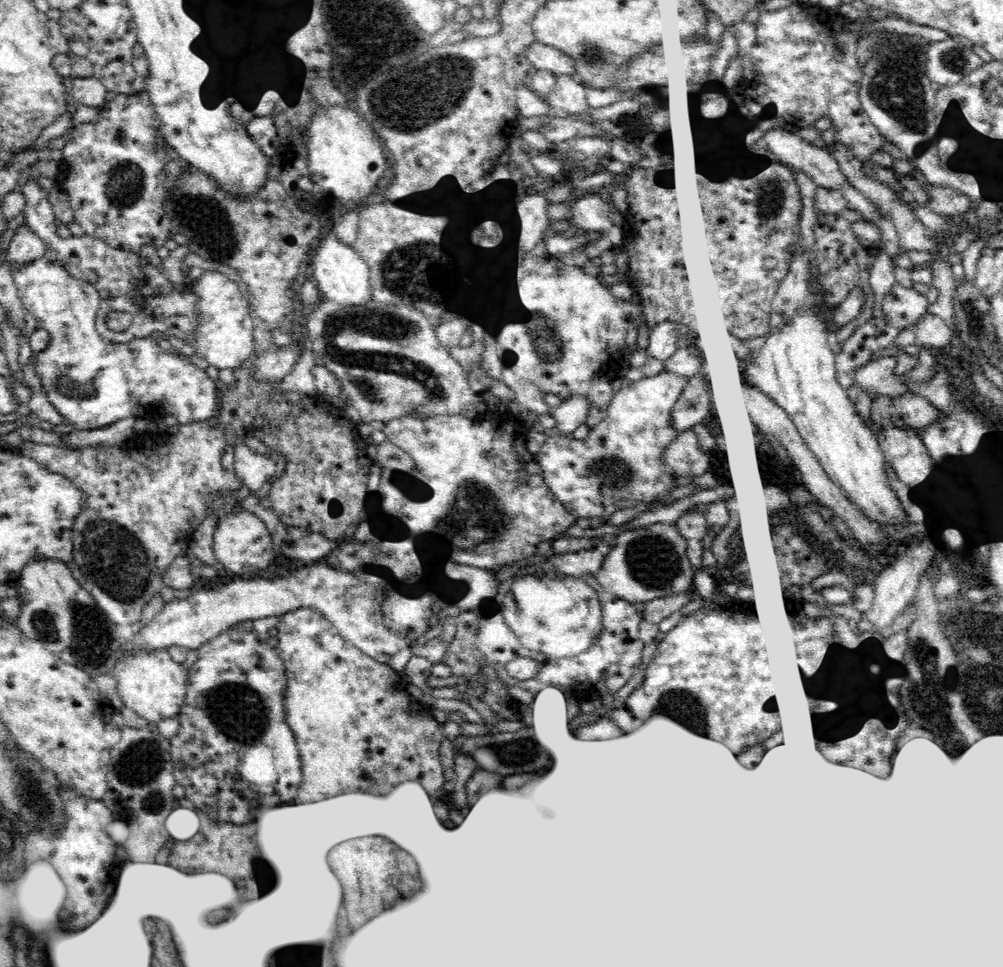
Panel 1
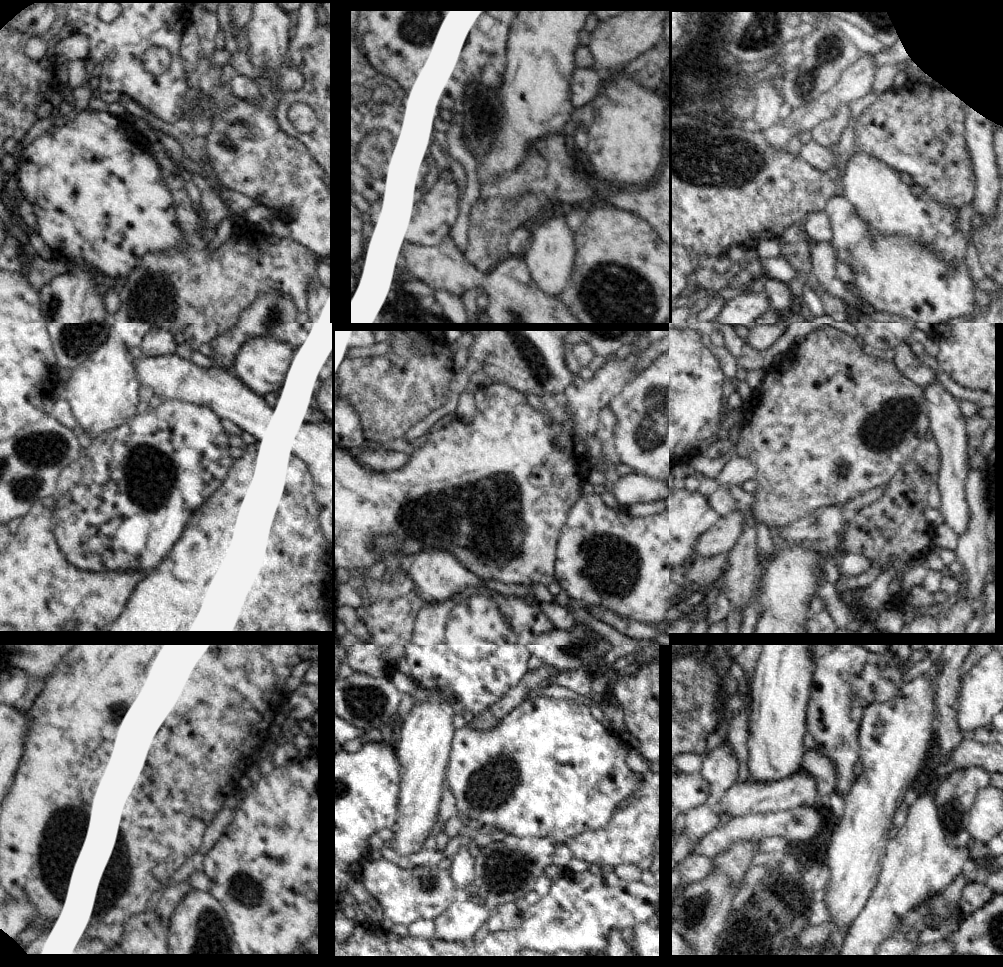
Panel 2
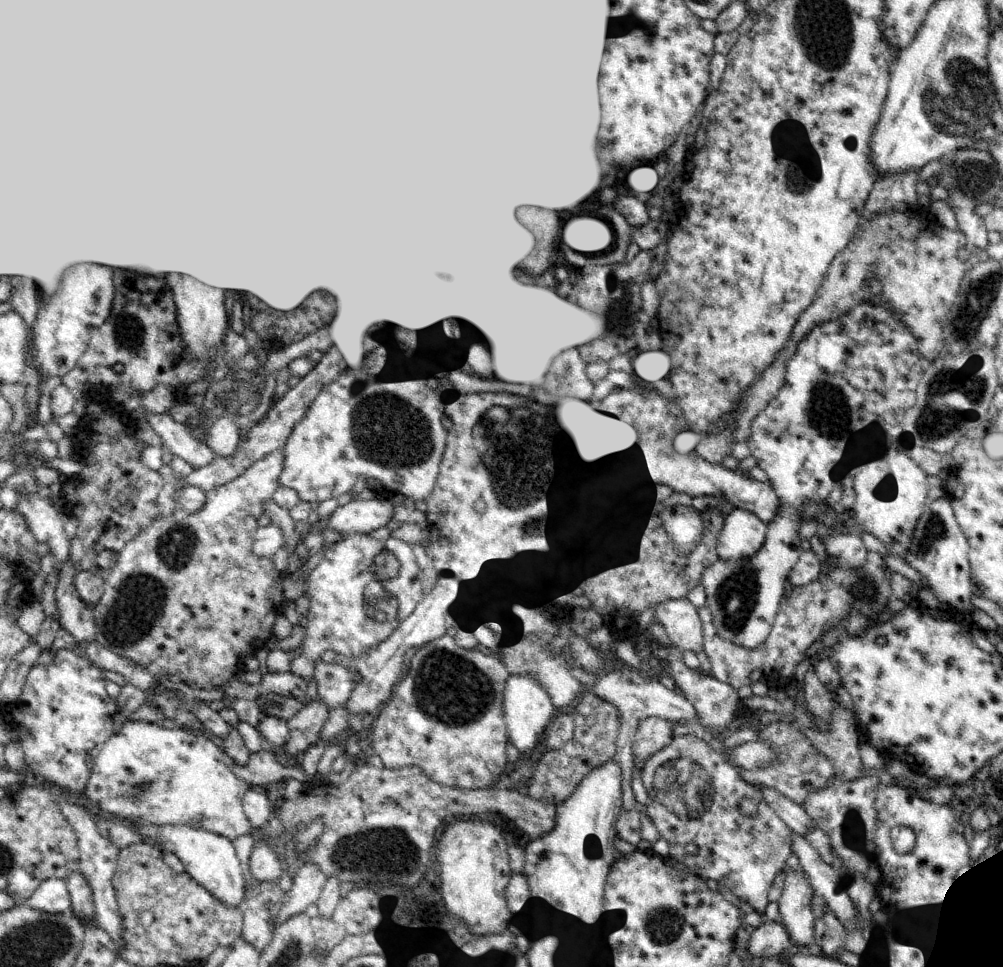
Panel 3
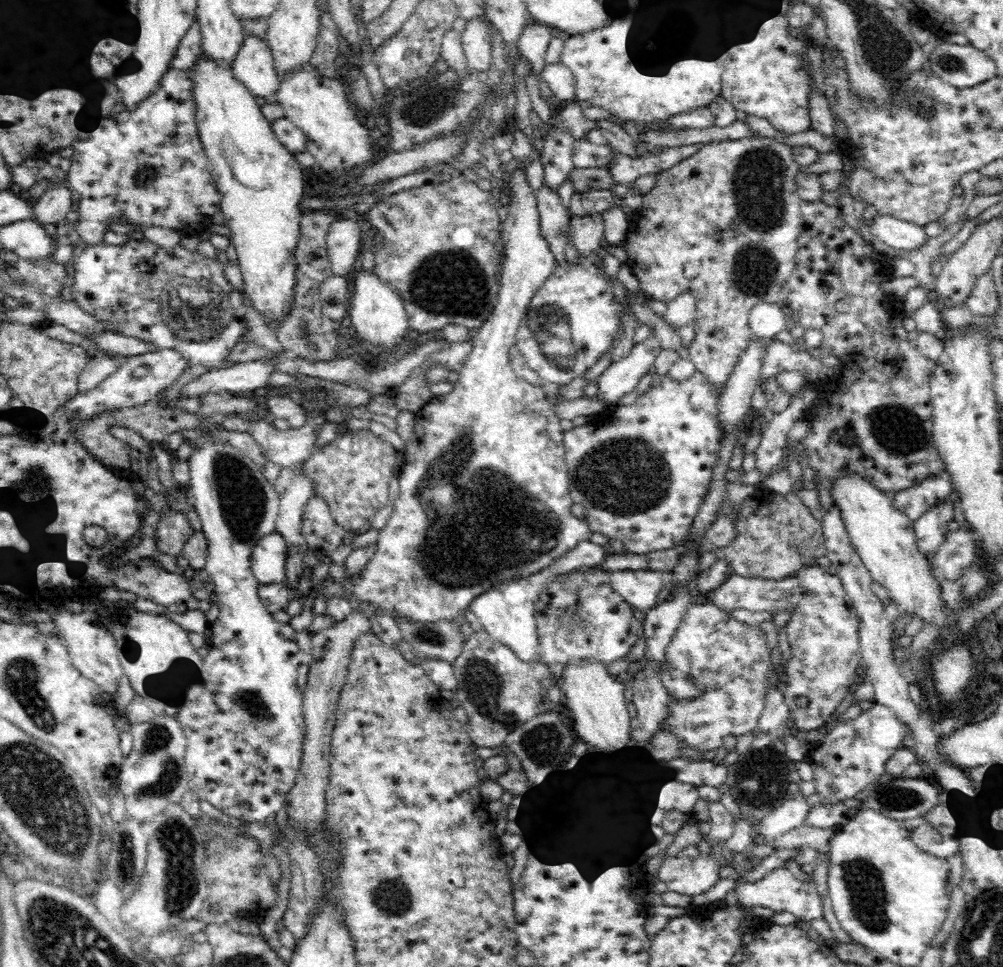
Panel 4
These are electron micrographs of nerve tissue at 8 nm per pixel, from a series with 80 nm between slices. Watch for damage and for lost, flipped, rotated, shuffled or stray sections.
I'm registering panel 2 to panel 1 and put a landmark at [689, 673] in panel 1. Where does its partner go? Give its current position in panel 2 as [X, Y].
[533, 747]

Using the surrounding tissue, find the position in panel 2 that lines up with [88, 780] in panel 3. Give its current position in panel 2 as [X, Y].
[982, 285]

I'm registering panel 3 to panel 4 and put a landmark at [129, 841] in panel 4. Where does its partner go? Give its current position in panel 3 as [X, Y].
[1001, 354]

